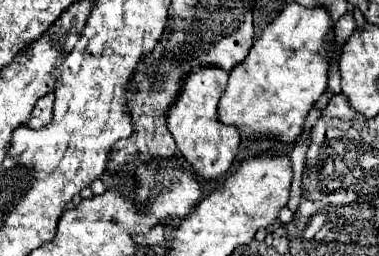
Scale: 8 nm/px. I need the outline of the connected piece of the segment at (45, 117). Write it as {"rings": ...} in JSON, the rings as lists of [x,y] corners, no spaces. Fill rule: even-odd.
{"rings":[[[51,93],[51,95],[45,95],[43,99],[39,99],[39,103],[35,105],[35,109],[33,109],[33,113],[31,113],[31,119],[27,121],[29,127],[39,129],[39,127],[51,123],[51,111],[53,111],[53,103],[55,103],[53,99],[55,99],[53,93]]]}

